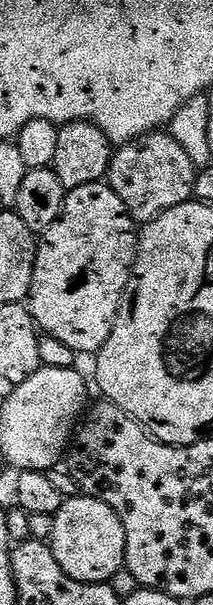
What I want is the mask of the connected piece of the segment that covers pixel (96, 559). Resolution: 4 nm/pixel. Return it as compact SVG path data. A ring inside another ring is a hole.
M83 493L65 498L62 509L52 516L50 546L58 565L79 583L111 584L126 564L126 529L110 505ZM52 538L52 539L51 539Z

